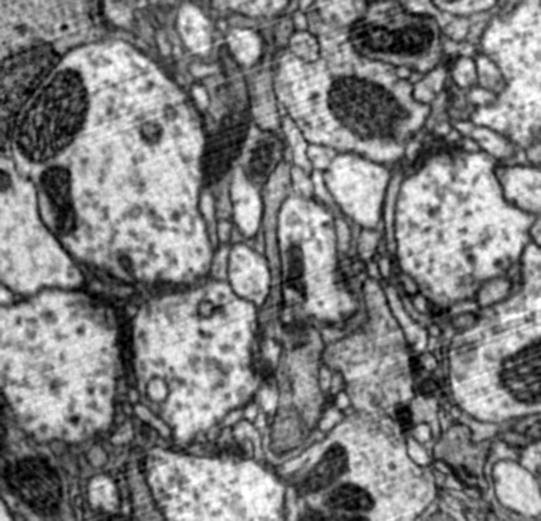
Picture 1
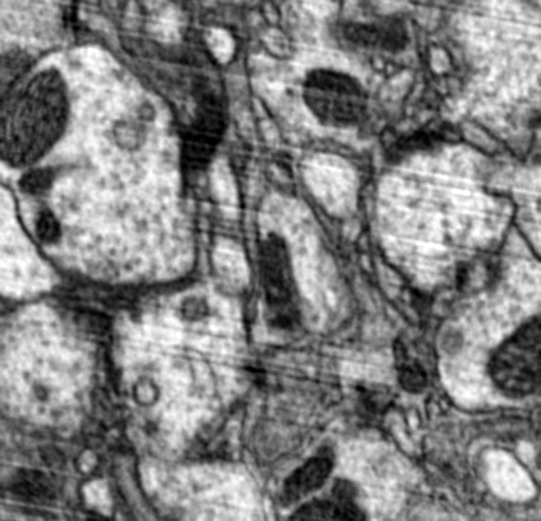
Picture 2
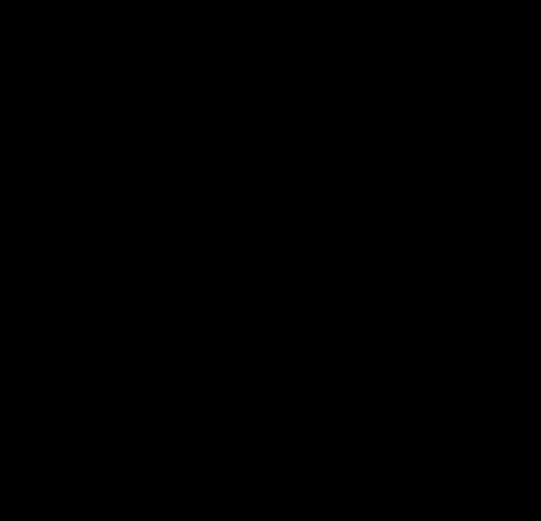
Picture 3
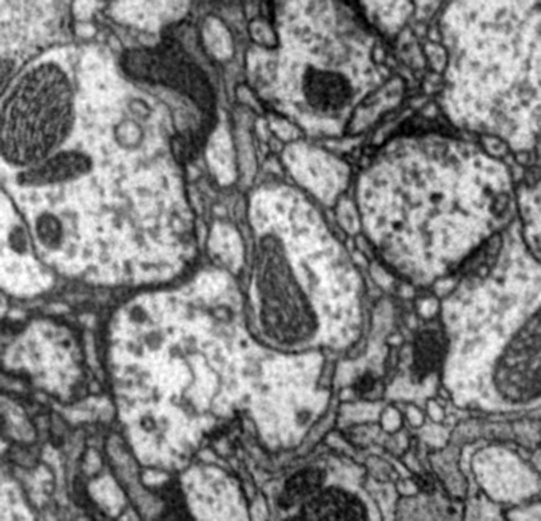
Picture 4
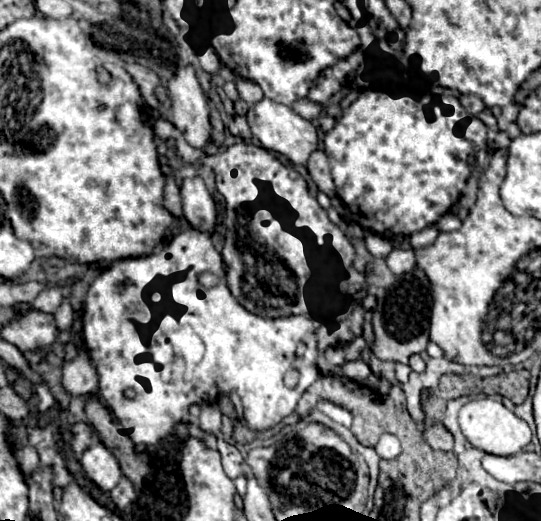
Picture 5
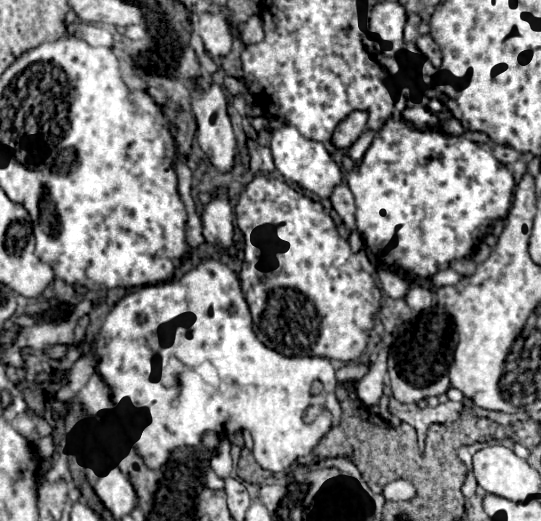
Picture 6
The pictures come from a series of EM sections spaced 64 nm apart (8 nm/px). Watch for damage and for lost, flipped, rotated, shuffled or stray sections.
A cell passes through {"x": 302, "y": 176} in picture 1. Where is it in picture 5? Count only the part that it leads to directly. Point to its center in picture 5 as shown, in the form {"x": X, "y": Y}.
{"x": 238, "y": 127}

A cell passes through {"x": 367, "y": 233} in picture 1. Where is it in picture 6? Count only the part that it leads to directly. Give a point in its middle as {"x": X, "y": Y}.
{"x": 342, "y": 199}

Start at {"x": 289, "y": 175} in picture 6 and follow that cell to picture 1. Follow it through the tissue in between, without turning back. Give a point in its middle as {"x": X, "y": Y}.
{"x": 359, "y": 187}

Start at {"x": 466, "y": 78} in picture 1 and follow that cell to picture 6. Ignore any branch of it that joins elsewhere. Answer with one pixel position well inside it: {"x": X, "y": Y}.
{"x": 426, "y": 46}

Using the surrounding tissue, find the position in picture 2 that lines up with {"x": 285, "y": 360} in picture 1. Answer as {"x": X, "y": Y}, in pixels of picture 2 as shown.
{"x": 272, "y": 357}

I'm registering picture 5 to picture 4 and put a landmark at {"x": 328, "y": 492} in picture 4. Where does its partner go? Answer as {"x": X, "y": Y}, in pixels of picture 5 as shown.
{"x": 317, "y": 454}

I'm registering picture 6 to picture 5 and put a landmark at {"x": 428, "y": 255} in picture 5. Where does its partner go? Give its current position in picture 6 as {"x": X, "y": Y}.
{"x": 449, "y": 299}

